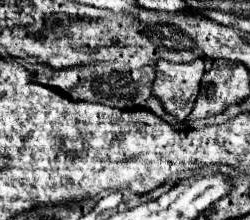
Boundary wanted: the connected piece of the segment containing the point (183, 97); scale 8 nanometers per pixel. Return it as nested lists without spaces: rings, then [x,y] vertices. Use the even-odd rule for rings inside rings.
[[[159,60],[155,64],[155,80],[151,88],[153,96],[161,100],[163,108],[173,114],[177,122],[183,122],[193,110],[203,74],[203,60],[193,60],[189,64]]]

